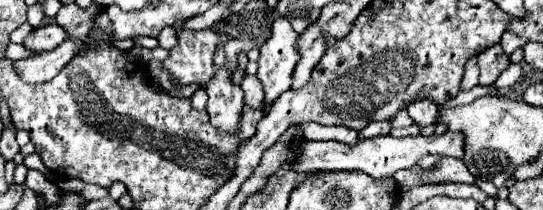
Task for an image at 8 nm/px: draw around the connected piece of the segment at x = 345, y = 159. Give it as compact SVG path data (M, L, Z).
M446 131L440 137L402 137L396 139L392 135L384 135L384 137L374 137L374 139L362 139L354 145L346 145L346 143L338 143L338 141L304 141L304 145L300 147L300 157L298 157L298 165L294 169L298 171L310 171L310 169L318 169L318 171L364 171L374 179L384 179L384 177L392 177L396 171L400 169L410 169L416 165L416 161L424 155L452 155L452 157L462 157L462 143L464 139L460 139L460 135L454 135L450 131Z

